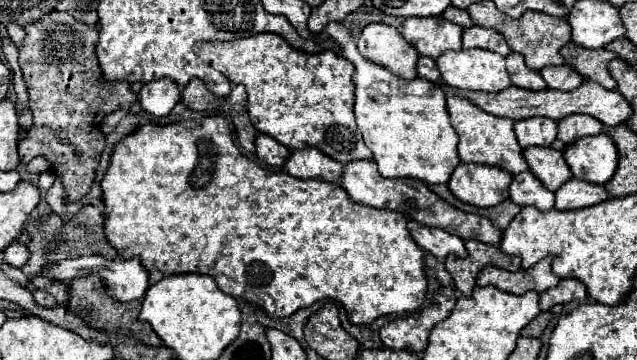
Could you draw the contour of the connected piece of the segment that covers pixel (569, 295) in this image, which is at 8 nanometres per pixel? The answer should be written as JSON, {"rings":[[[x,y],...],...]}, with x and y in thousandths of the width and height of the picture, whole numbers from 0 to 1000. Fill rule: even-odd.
{"rings":[[[879,775],[879,786],[854,814],[848,814],[848,858],[857,864],[867,847],[892,842],[898,831],[920,831],[920,797],[911,775]]]}

